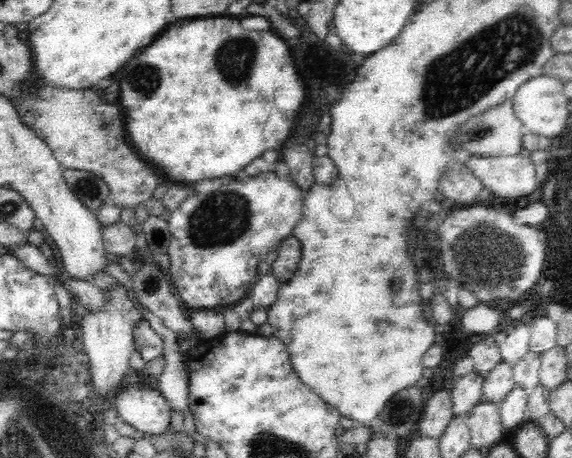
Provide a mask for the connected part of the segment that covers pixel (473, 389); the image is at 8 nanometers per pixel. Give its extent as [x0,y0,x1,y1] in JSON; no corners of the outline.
[452,370,484,416]

